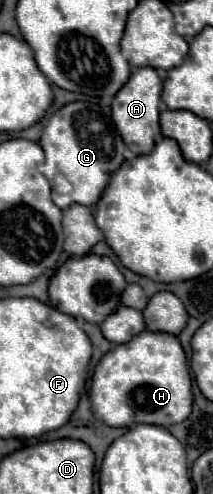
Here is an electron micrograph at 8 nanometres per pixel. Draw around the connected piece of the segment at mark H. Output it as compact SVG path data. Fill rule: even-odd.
M142 331L128 343L116 345L94 369L90 403L94 417L110 427L182 423L192 411L192 379L180 341L170 333Z

